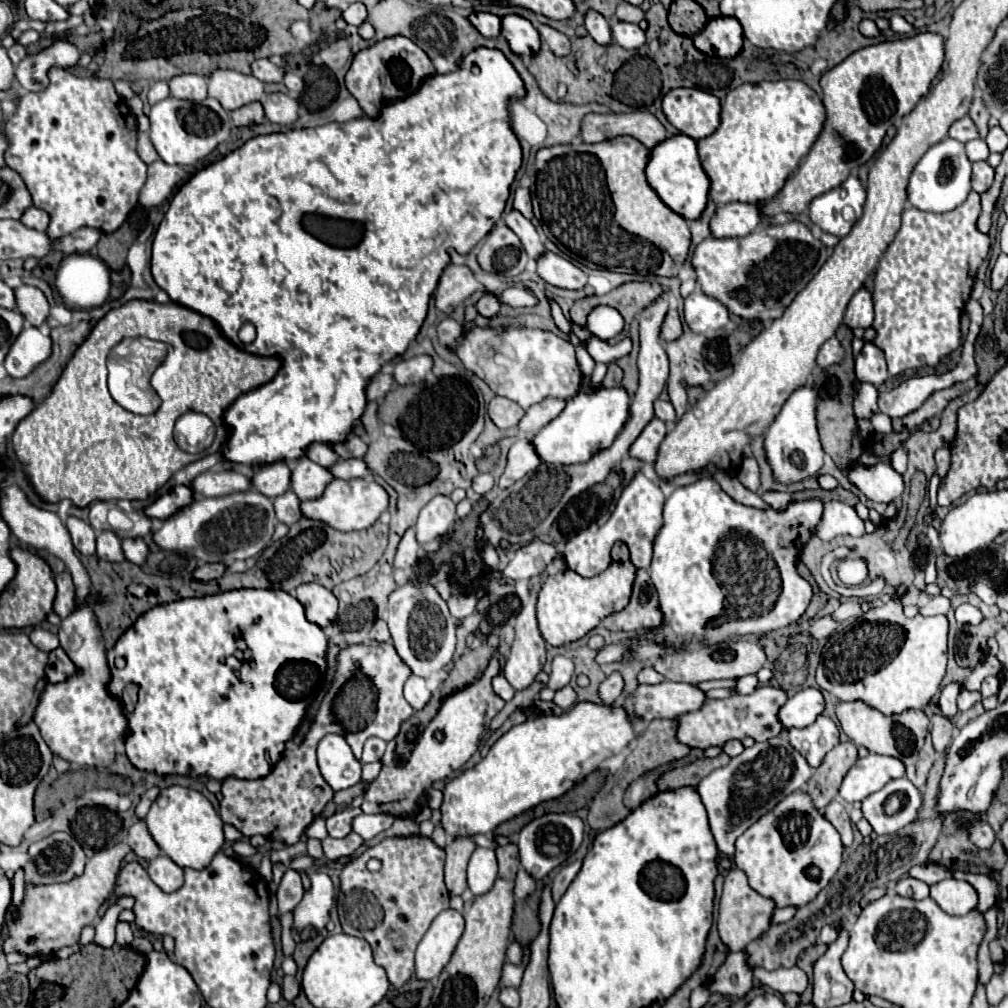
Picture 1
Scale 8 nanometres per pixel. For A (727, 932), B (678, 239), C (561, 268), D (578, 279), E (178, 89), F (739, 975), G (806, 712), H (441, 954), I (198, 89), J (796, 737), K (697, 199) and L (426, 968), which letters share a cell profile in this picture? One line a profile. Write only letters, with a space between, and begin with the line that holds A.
A
B
C D
E I
F
G
H L
J
K

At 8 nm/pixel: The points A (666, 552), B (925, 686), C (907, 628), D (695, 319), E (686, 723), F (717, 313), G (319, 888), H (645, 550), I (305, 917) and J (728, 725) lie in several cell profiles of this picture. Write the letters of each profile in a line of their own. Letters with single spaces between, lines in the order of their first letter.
A
B C
D F
E J
G I
H

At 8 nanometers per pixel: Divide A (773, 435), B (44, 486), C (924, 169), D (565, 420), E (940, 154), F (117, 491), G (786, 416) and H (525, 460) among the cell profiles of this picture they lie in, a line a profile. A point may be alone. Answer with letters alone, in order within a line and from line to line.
A G
B F
C E
D
H

